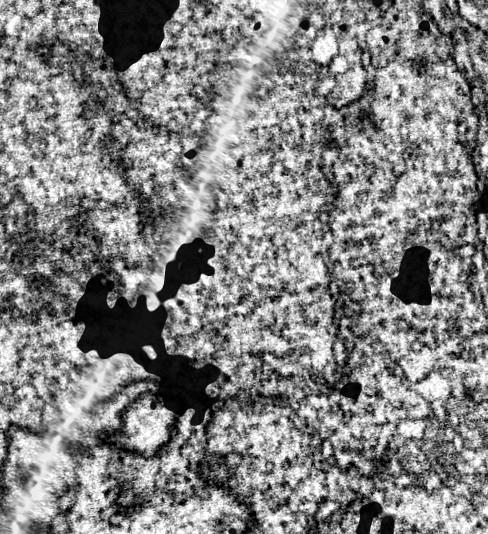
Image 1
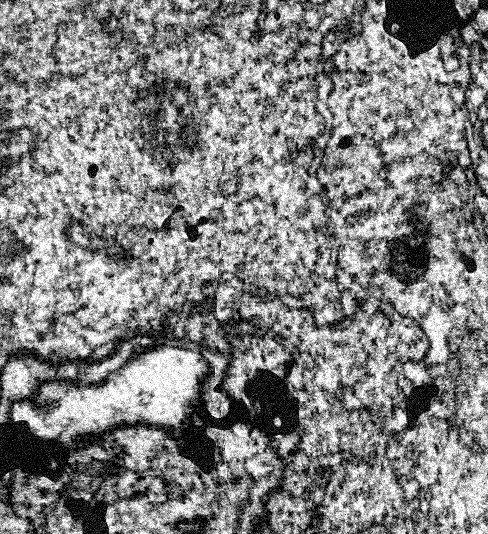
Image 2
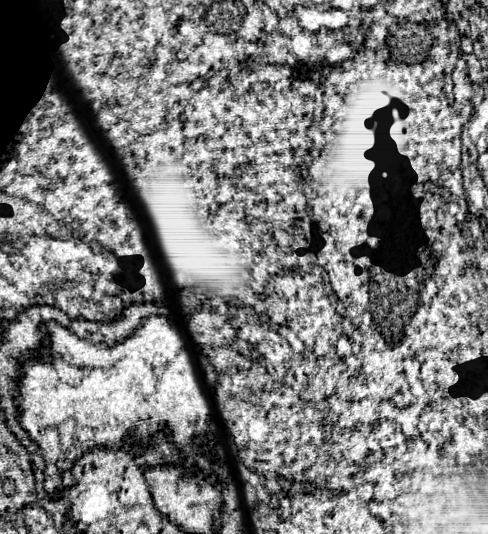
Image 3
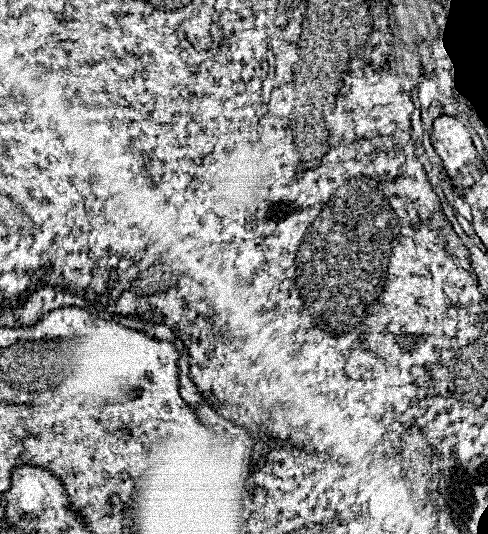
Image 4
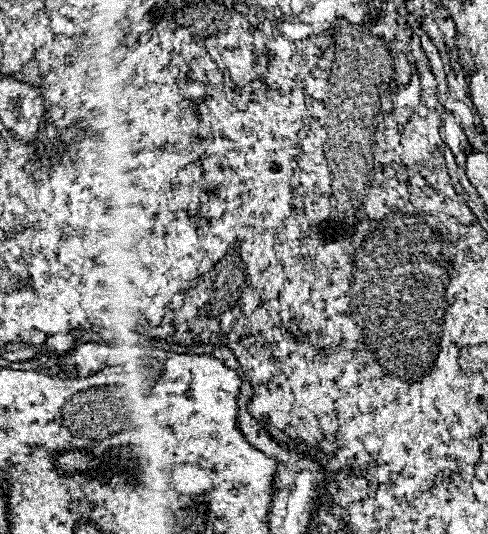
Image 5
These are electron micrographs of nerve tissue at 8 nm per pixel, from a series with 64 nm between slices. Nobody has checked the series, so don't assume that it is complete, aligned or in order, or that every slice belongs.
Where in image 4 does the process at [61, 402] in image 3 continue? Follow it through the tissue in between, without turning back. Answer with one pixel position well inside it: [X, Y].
[97, 405]

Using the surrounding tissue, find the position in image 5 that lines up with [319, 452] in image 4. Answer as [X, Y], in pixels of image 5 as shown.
[387, 482]

